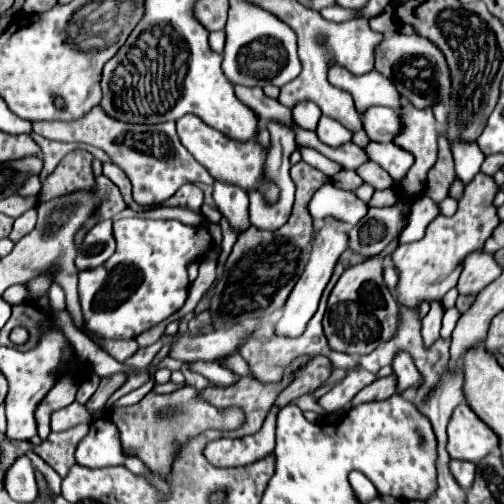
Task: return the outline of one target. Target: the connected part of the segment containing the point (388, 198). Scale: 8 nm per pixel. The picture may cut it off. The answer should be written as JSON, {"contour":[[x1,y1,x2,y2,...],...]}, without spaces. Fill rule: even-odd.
{"contour":[[376,190,368,206,394,206,398,202,398,196,394,190]]}

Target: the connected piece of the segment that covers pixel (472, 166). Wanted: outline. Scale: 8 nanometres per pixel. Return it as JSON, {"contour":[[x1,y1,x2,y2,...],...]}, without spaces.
{"contour":[[454,144,454,164,456,176,464,184,468,184,480,170,480,164,484,162,484,154,476,144]]}

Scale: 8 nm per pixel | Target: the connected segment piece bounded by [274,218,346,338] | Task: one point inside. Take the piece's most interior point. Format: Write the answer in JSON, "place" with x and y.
{"place":[302,303]}

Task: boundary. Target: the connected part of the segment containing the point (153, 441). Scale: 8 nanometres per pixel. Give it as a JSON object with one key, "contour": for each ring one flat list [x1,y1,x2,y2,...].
{"contour":[[192,386,174,390,170,394,156,394,148,392,138,404,116,408,110,414,110,420,118,426,122,452,126,456,140,458,148,470,168,476,168,470,172,470,172,462,176,458,176,452,194,436,198,436,204,430,210,428,238,428,244,422,244,414,238,408,218,410,214,406,208,406,206,400,198,396,198,390]]}

